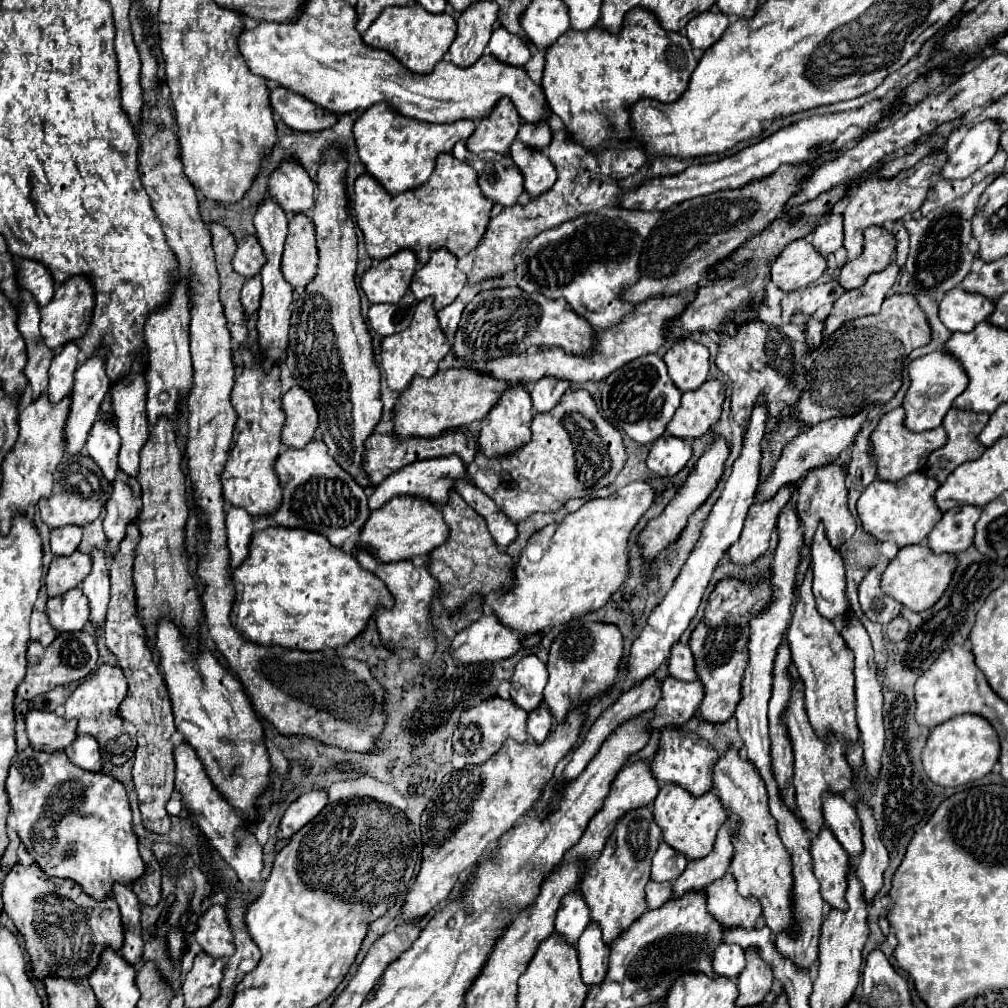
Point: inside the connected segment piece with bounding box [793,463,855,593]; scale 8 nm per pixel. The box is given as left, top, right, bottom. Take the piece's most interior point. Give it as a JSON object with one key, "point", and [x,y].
{"point":[822,496]}

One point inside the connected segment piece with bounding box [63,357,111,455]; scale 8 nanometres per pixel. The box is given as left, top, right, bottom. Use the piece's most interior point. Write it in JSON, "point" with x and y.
{"point":[91,384]}

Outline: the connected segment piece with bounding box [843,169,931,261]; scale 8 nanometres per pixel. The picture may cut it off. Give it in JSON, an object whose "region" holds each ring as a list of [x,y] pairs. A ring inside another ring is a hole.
{"region":[[[913,169],[909,171],[901,171],[901,175],[897,175],[897,179],[877,179],[877,175],[863,179],[851,193],[849,193],[849,203],[843,211],[843,225],[845,225],[845,241],[843,247],[847,249],[847,257],[845,261],[853,261],[861,255],[863,251],[863,231],[871,225],[885,225],[887,221],[897,221],[903,219],[905,215],[915,213],[923,199],[927,197],[929,191],[929,179],[925,179],[919,187],[903,187],[901,179],[911,175]]]}

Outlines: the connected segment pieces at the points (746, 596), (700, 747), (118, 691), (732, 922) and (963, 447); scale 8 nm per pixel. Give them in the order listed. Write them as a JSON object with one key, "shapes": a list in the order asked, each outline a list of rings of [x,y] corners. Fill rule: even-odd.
{"shapes":[[[[765,571],[757,581],[741,581],[725,577],[709,595],[705,615],[695,627],[689,639],[689,647],[695,655],[699,679],[705,683],[705,703],[701,705],[699,715],[711,723],[723,723],[733,713],[741,701],[741,679],[749,663],[749,621],[765,611],[773,601],[771,573]]],[[[663,729],[661,749],[653,759],[653,775],[659,783],[677,783],[693,797],[701,797],[713,789],[713,767],[719,761],[719,753],[699,735],[681,733],[677,729]]],[[[101,665],[87,681],[83,681],[65,703],[65,719],[77,719],[77,733],[91,735],[101,745],[101,757],[107,763],[123,765],[135,753],[135,727],[117,717],[117,709],[127,695],[127,679],[121,667]]],[[[731,873],[707,887],[707,909],[721,925],[725,925],[725,929],[755,929],[755,923],[763,913],[755,899],[745,899],[737,893]]],[[[955,407],[949,409],[949,413],[943,419],[943,427],[949,435],[949,441],[945,447],[929,455],[929,461],[923,467],[923,473],[943,483],[947,475],[955,471],[961,463],[973,461],[979,455],[983,455],[987,447],[985,445],[981,447],[981,443],[977,441],[977,435],[983,431],[987,421],[989,421],[989,413],[961,411]]]]}

